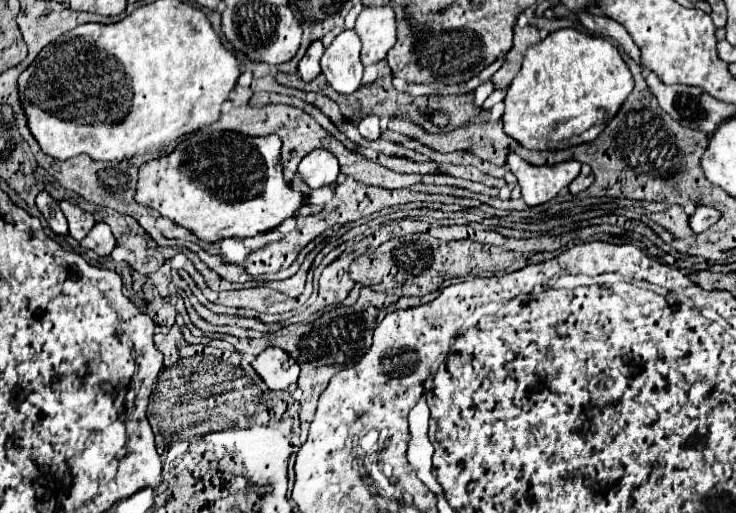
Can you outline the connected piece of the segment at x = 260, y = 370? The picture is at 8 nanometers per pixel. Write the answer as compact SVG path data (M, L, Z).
M278 347L264 349L252 361L252 367L264 379L264 383L274 391L290 387L292 383L298 381L298 375L300 375L300 365L286 351Z

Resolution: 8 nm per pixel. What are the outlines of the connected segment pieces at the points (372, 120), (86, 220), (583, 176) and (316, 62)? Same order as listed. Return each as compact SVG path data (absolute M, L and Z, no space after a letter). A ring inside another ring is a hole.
M366 115L362 117L362 121L358 123L358 131L362 133L362 137L366 139L378 139L380 137L380 125L378 125L378 117L376 115Z
M60 201L60 209L68 219L68 227L70 227L70 235L80 241L84 239L84 235L94 227L94 215L82 211L78 205L72 205L70 201Z
M584 163L582 165L582 169L580 169L580 175L568 185L568 189L570 189L570 193L574 195L574 193L580 193L580 191L584 191L586 187L590 187L592 185L592 181L594 181L594 175L592 175L592 169L590 169L590 165L588 163Z
M320 39L314 41L314 43L308 47L306 55L302 57L302 61L300 61L300 65L298 65L298 73L300 73L300 77L302 77L304 81L312 81L314 77L320 75L320 57L322 57L322 53L324 53L324 45L322 45Z

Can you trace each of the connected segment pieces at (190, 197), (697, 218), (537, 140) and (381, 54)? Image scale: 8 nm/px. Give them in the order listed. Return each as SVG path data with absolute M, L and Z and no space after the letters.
M218 131L196 135L190 141L180 143L170 155L146 161L140 165L140 179L136 187L136 201L158 211L164 217L174 219L178 225L194 231L206 241L218 241L224 237L254 237L276 229L284 219L296 217L304 205L304 193L292 189L292 183L284 179L280 163L282 141L276 133L264 137L248 137L236 131Z
M698 207L696 213L690 217L690 227L694 229L694 233L700 233L700 231L706 231L708 227L712 227L718 219L720 219L720 211L718 209Z
M558 29L528 47L520 73L508 87L504 131L526 149L564 149L596 139L634 89L634 79L618 49L578 29Z
M384 5L384 7L364 7L364 11L356 19L354 31L358 33L358 37L362 41L362 63L364 65L370 65L370 63L384 59L388 49L396 43L396 21L394 21L392 7L388 7L388 5Z

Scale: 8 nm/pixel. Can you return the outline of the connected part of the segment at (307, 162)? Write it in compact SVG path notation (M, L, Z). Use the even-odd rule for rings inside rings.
M328 149L310 151L298 165L298 171L304 177L304 183L312 189L332 185L340 173L338 159L328 153Z

